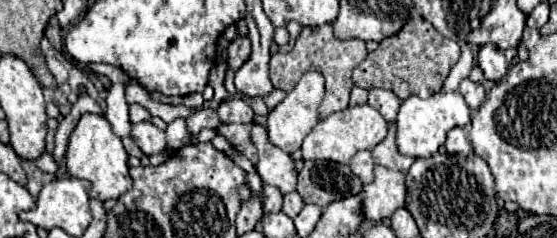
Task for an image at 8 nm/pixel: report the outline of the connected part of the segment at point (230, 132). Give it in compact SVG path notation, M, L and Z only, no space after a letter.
M252 122L250 124L220 124L216 132L220 136L224 136L252 164L256 164L258 162L258 152L256 152L256 146L252 144L252 138L250 138L252 126L254 126Z

